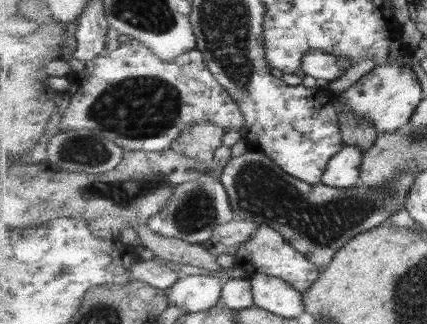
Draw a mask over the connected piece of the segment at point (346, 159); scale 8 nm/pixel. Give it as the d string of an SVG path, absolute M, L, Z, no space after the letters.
M345 145L328 163L323 176L323 183L328 186L346 190L358 187L360 183L360 164L364 151L356 145Z

